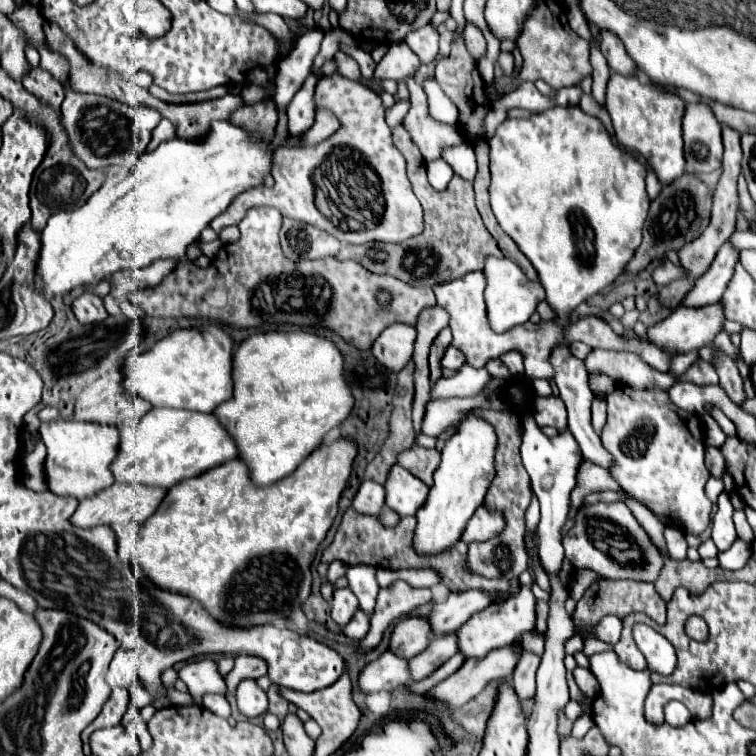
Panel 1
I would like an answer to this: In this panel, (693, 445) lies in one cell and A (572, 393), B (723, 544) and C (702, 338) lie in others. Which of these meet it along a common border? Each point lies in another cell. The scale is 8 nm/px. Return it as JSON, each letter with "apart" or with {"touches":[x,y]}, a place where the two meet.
{"A":{"touches":[608,452]},"B":{"touches":[711,516]},"C":"apart"}

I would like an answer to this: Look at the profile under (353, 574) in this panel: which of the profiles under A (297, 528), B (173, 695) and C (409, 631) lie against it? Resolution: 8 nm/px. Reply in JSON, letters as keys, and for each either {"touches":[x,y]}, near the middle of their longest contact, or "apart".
{"A":"apart","B":"apart","C":"apart"}

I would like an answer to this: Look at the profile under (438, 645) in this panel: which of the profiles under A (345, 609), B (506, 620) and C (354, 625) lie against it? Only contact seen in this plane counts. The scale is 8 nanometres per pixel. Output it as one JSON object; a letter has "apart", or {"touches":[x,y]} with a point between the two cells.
{"A":"apart","B":{"touches":[457,642]},"C":"apart"}

